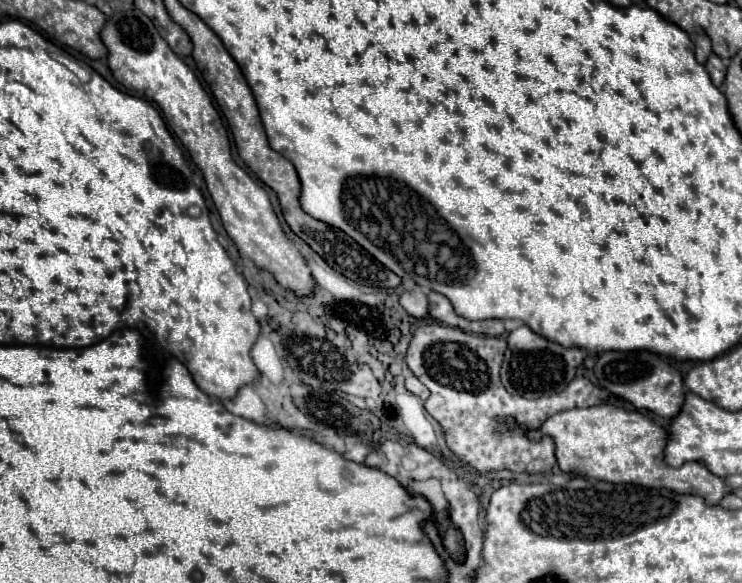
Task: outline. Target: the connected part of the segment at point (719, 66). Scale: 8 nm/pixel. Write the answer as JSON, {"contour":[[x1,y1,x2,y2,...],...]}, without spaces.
{"contour":[[710,54,708,62,706,62,704,66,706,66,706,72,708,72,710,78,712,78,712,84,714,84,716,88,722,88,722,82,724,82,724,76,726,76,726,66,724,66,724,62,722,62,716,54]]}

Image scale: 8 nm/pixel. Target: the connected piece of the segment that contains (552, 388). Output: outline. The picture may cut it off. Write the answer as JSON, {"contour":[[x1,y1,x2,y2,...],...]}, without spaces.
{"contour":[[520,326,508,336,508,350,502,364,502,384,510,394,522,398,540,398,562,392,568,382,578,374,578,366,584,360,584,352,580,348,566,348,558,342,546,340,532,332,528,326]]}

